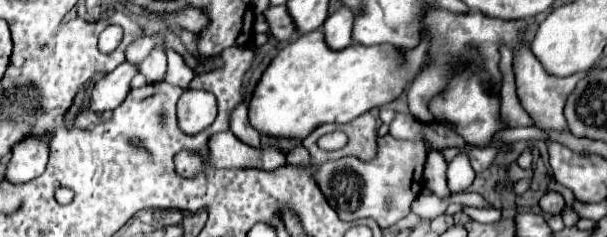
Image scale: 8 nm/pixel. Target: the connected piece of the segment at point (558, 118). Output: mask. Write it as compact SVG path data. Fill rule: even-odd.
M520 43L514 47L514 73L516 73L516 93L526 109L526 113L532 117L534 125L544 131L568 131L568 123L564 117L566 97L574 91L576 83L586 77L586 73L576 73L570 77L556 77L550 75L542 63L538 63L536 55L526 47L526 43Z

